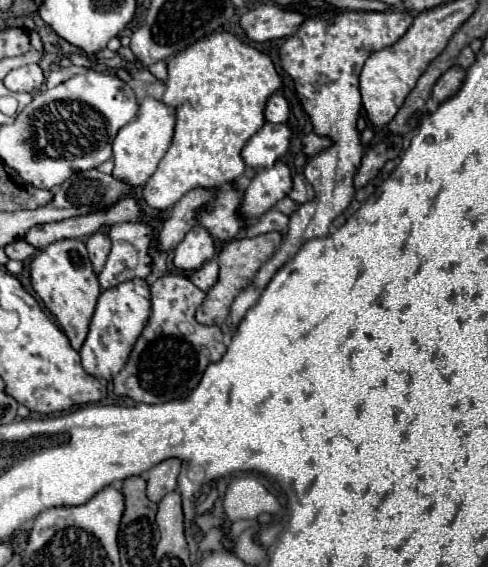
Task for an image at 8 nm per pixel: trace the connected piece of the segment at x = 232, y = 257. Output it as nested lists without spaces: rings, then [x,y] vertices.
[[[269,232],[269,234],[255,236],[255,238],[231,240],[227,246],[223,246],[223,250],[219,252],[219,280],[207,292],[207,298],[203,300],[203,304],[197,308],[195,320],[199,324],[205,324],[205,326],[225,324],[225,320],[229,316],[229,308],[231,308],[235,296],[241,294],[251,284],[251,280],[257,274],[257,270],[261,268],[261,264],[265,264],[267,258],[273,256],[273,252],[279,248],[279,244],[281,244],[281,236],[277,232]]]

